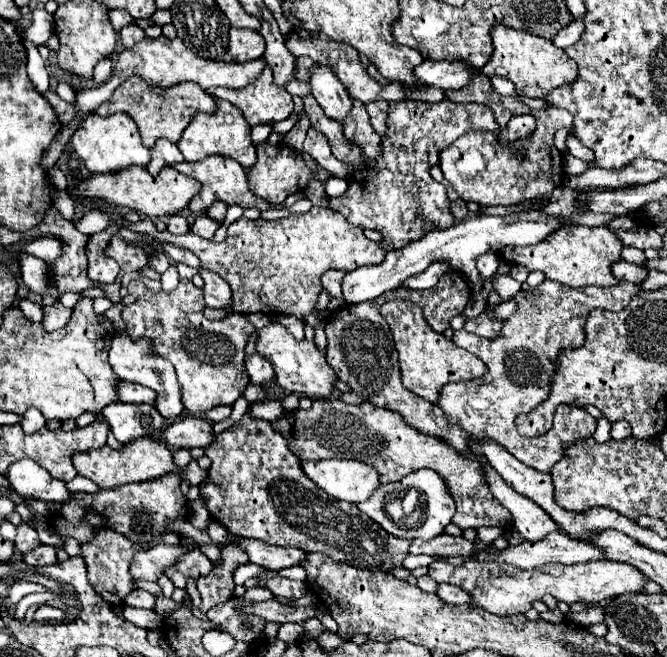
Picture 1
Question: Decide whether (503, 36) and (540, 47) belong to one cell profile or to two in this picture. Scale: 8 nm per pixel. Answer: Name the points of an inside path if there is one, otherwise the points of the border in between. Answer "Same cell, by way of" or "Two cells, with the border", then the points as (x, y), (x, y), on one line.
Same cell, by way of (510, 39), (517, 46)

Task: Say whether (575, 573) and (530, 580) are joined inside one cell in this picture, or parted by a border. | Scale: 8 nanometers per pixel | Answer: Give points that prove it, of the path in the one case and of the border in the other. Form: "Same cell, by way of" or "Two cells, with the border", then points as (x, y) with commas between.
Same cell, by way of (555, 580)

